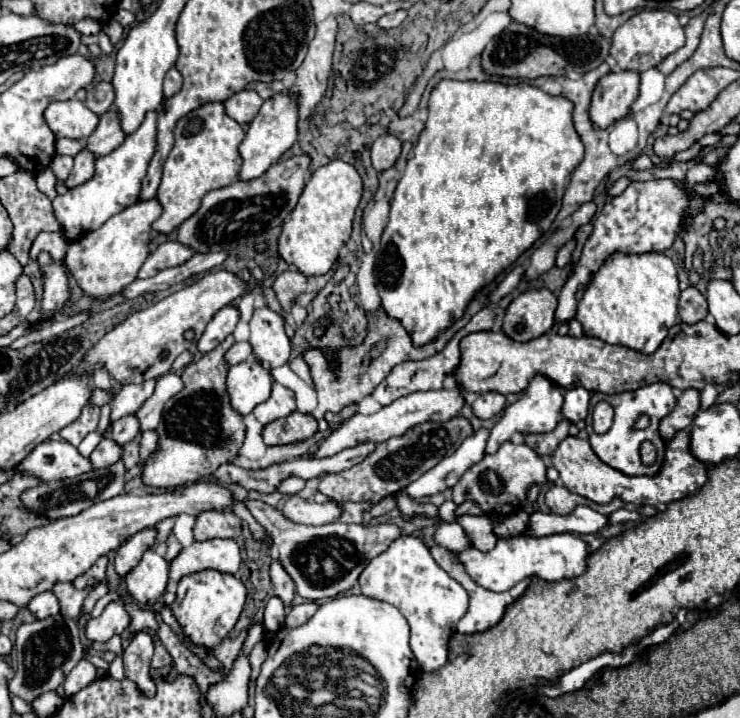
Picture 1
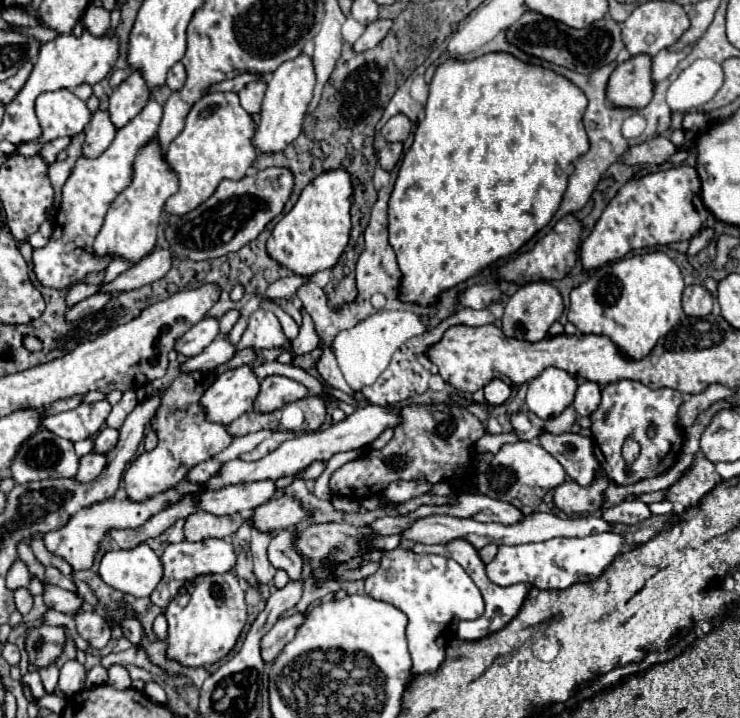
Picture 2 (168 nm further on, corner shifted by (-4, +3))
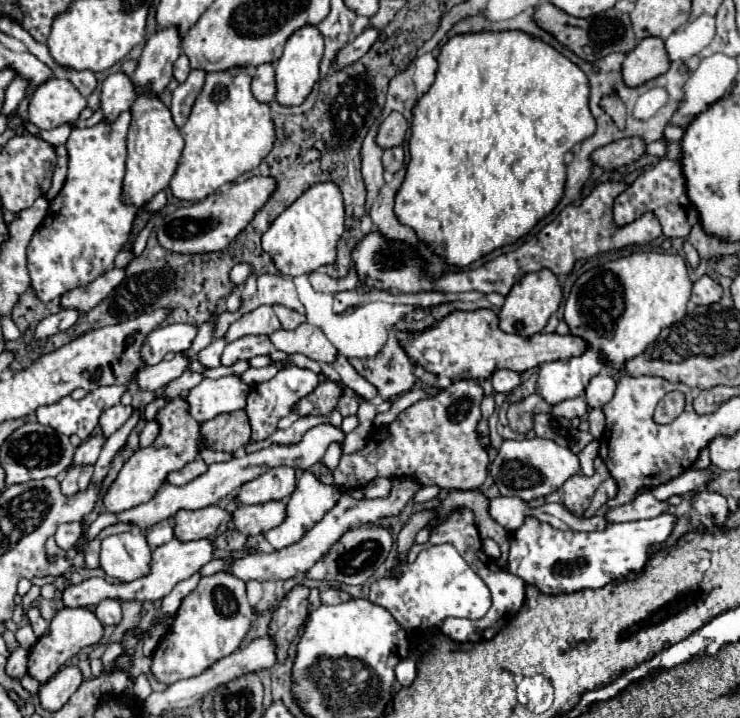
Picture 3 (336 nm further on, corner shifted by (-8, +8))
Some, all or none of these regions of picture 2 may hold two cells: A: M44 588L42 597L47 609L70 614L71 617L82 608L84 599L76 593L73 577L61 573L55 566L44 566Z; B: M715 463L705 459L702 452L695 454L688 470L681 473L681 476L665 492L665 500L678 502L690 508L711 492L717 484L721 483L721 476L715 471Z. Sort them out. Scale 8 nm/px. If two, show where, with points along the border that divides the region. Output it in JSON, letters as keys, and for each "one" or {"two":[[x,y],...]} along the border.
{"A":{"two":[[44,584],[53,584],[70,591],[75,591]]},"B":"one"}

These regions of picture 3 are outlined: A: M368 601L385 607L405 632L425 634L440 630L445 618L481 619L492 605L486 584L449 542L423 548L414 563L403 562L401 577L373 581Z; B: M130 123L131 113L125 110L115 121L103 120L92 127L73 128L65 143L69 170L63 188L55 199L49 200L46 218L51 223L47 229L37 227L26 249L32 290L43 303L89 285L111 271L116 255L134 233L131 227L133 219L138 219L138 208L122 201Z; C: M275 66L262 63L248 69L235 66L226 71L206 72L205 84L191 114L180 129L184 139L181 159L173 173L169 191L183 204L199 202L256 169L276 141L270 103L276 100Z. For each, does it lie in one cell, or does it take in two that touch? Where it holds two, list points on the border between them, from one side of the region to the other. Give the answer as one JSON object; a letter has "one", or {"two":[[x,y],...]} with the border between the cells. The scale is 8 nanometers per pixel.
{"A":"one","B":"one","C":{"two":[[250,69],[250,91],[258,100],[269,104]]}}

